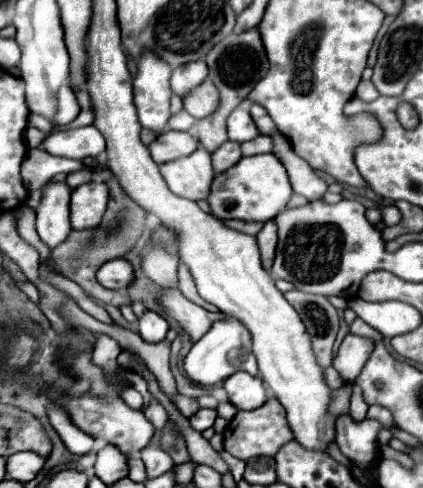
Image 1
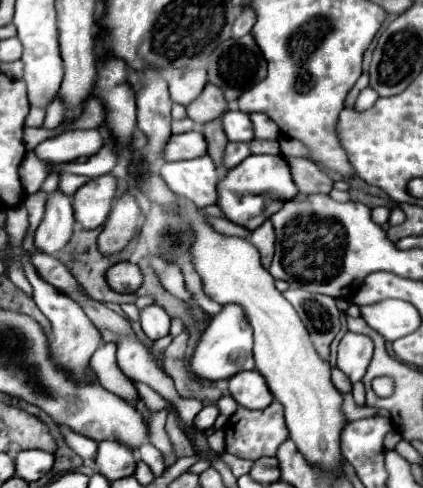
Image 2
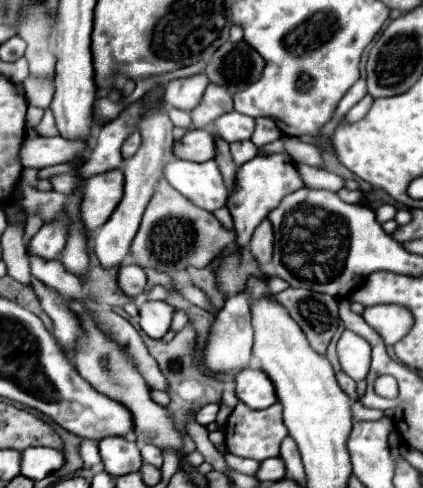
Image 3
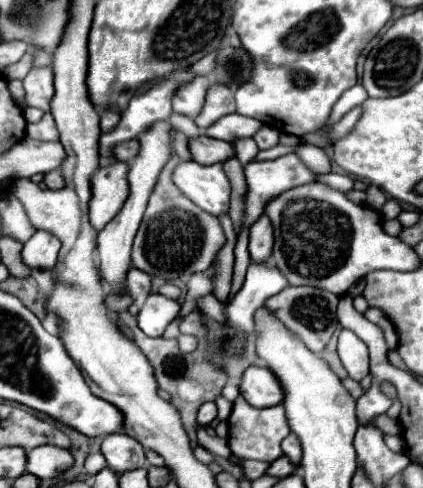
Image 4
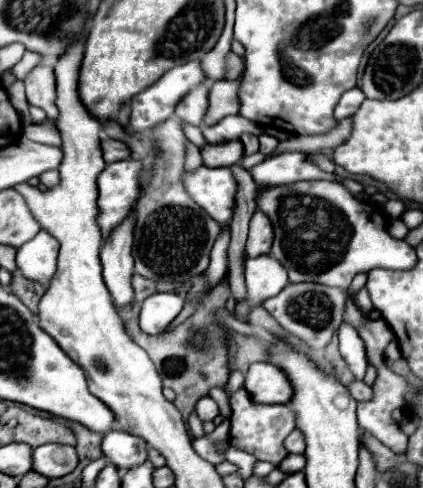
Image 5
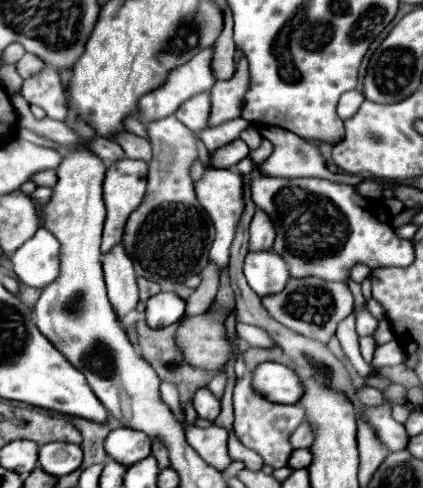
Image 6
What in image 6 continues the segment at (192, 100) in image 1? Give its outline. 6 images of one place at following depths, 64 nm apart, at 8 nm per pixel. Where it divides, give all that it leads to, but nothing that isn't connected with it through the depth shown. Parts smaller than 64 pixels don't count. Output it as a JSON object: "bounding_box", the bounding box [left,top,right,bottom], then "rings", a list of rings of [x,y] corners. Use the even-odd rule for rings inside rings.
{"bounding_box":[208,58,250,126],"rings":[[[244,58],[238,62],[238,70],[230,80],[218,80],[210,90],[210,100],[212,100],[212,112],[208,120],[210,126],[220,126],[222,122],[240,118],[248,84],[250,84],[250,74],[248,74],[248,62]]]}

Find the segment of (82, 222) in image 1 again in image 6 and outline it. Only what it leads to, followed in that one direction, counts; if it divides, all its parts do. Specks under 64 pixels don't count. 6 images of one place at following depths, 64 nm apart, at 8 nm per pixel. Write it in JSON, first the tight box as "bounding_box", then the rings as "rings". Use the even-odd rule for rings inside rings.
{"bounding_box":[102,160,148,254],"rings":[[[116,160],[108,170],[104,178],[104,202],[106,202],[106,222],[104,222],[104,234],[102,234],[102,254],[110,252],[116,244],[120,244],[120,228],[124,228],[124,220],[132,214],[134,208],[144,198],[148,182],[148,164],[144,160]]]}

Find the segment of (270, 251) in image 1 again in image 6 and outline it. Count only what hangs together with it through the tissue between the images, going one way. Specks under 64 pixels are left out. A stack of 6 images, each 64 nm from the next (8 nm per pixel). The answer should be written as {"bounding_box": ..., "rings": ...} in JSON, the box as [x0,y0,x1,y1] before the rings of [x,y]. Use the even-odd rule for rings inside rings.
{"bounding_box":[250,210,274,250],"rings":[[[256,210],[250,222],[250,250],[270,250],[274,244],[274,226],[266,212]]]}

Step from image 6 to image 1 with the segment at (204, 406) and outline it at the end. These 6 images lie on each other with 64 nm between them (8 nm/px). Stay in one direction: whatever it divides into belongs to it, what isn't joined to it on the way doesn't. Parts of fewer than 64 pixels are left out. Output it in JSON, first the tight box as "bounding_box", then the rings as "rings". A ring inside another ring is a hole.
{"bounding_box":[190,408,216,432],"rings":[[[202,408],[202,410],[198,410],[192,418],[190,418],[190,424],[192,424],[192,428],[194,430],[198,430],[198,432],[204,432],[206,428],[210,428],[212,424],[214,424],[214,420],[216,420],[216,410],[210,410],[210,408]]]}

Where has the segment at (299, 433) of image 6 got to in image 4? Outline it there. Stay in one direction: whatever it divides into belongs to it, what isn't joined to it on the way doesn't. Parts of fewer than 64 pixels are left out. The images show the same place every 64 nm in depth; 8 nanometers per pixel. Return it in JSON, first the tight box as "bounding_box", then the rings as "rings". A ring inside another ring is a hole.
{"bounding_box":[282,432,302,462],"rings":[[[290,432],[290,436],[282,440],[282,450],[292,462],[298,462],[302,458],[302,448],[298,446],[298,438],[294,436],[294,432]]]}

